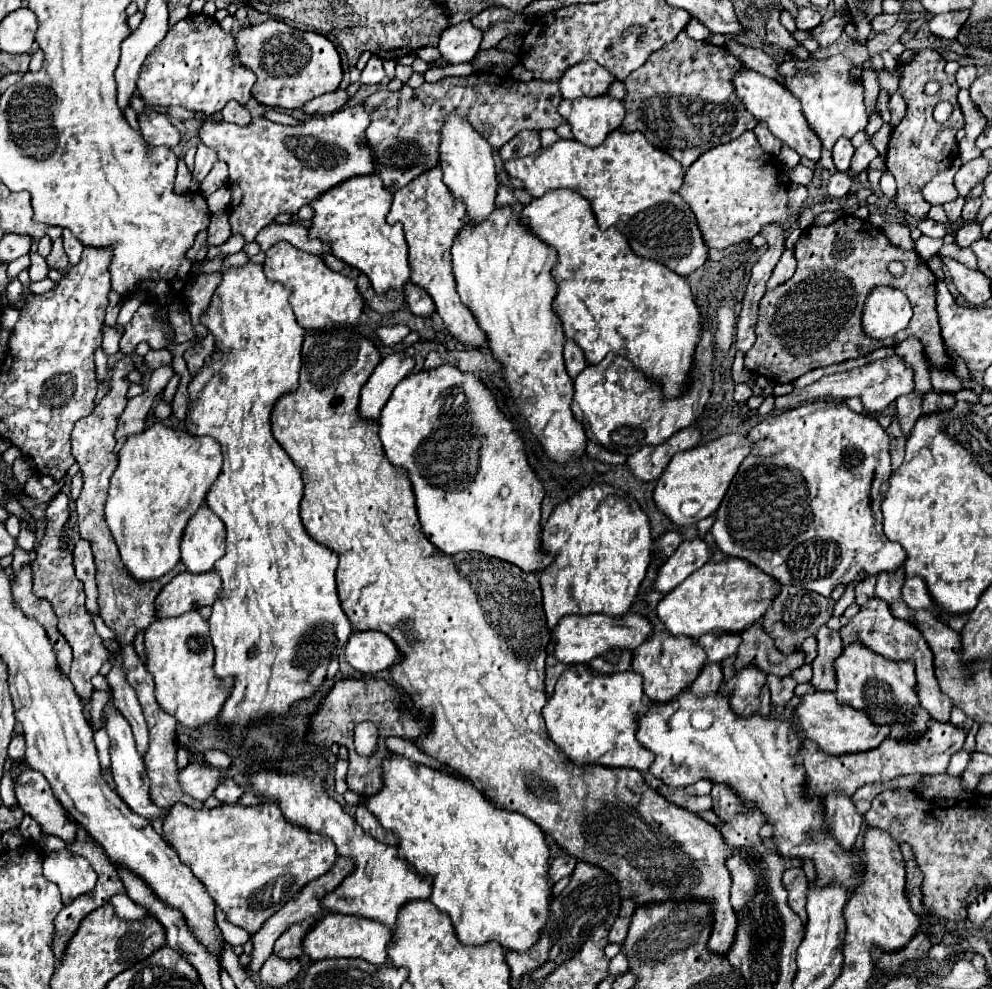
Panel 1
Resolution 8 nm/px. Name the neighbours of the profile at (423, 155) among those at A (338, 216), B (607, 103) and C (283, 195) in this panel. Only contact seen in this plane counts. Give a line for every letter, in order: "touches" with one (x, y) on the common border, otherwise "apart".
A: touches (382, 182)
B: touches (559, 112)
C: touches (367, 138)

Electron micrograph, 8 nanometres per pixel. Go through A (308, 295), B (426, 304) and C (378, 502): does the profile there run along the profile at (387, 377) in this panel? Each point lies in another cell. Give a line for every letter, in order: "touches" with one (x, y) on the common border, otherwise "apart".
A: apart
B: apart
C: touches (360, 393)

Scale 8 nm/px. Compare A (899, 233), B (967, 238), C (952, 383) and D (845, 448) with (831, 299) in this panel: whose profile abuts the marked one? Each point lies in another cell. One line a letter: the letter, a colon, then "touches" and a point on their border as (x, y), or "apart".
A: touches (893, 243)
B: apart
C: touches (939, 367)
D: apart

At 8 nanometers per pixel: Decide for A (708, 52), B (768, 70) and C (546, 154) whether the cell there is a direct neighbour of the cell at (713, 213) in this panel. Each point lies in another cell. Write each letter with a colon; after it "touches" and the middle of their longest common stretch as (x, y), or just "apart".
A: touches (717, 146)
B: apart
C: touches (692, 210)

